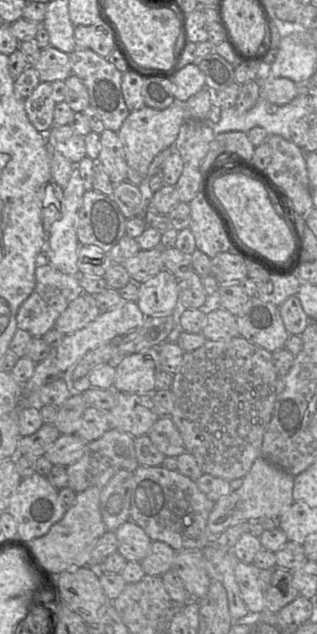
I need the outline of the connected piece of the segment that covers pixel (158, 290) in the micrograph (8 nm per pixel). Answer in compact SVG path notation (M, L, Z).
M163 269L141 282L137 305L146 317L178 312L179 280L171 272Z

